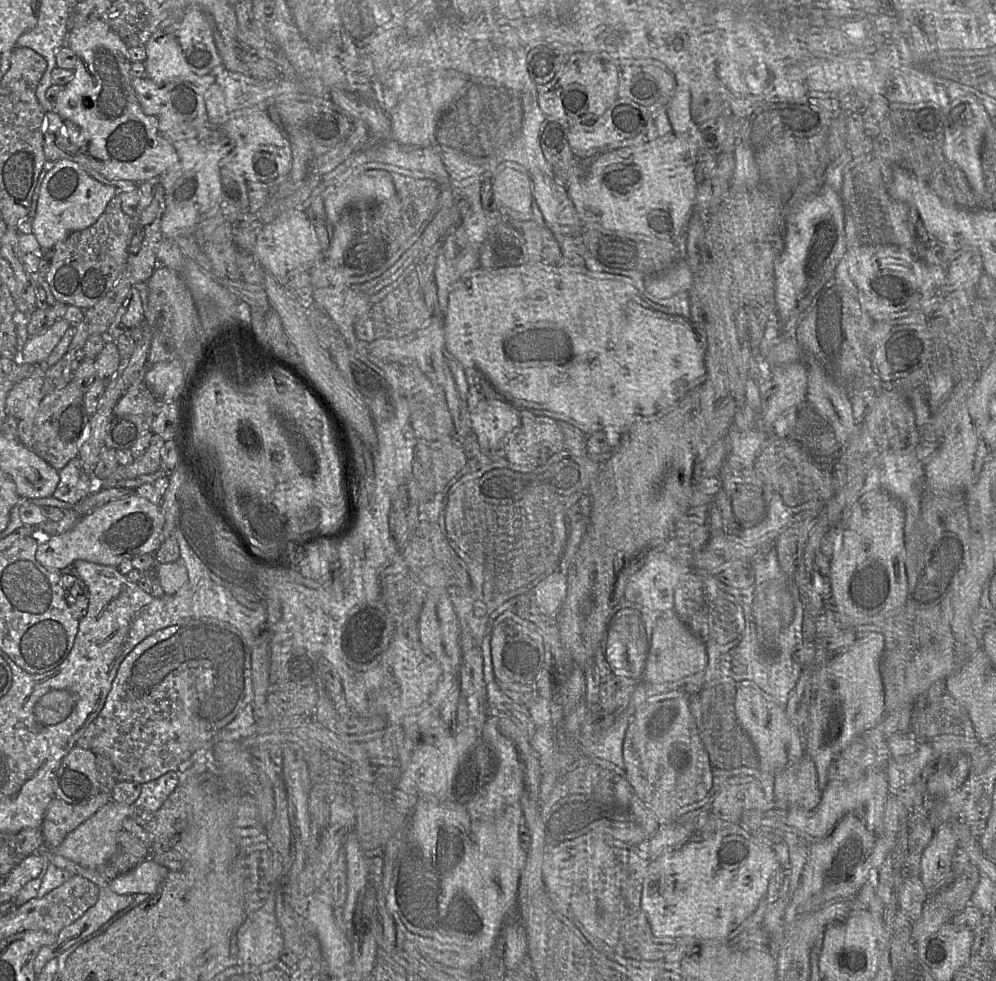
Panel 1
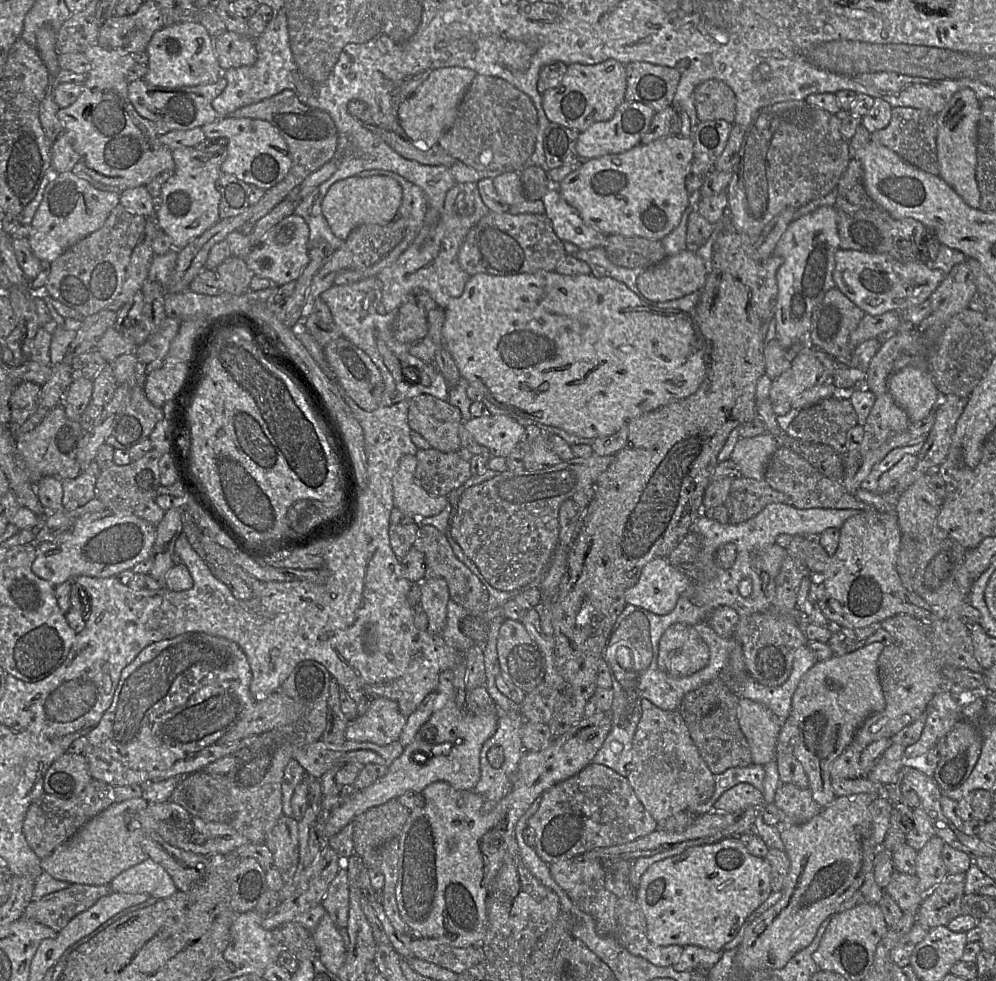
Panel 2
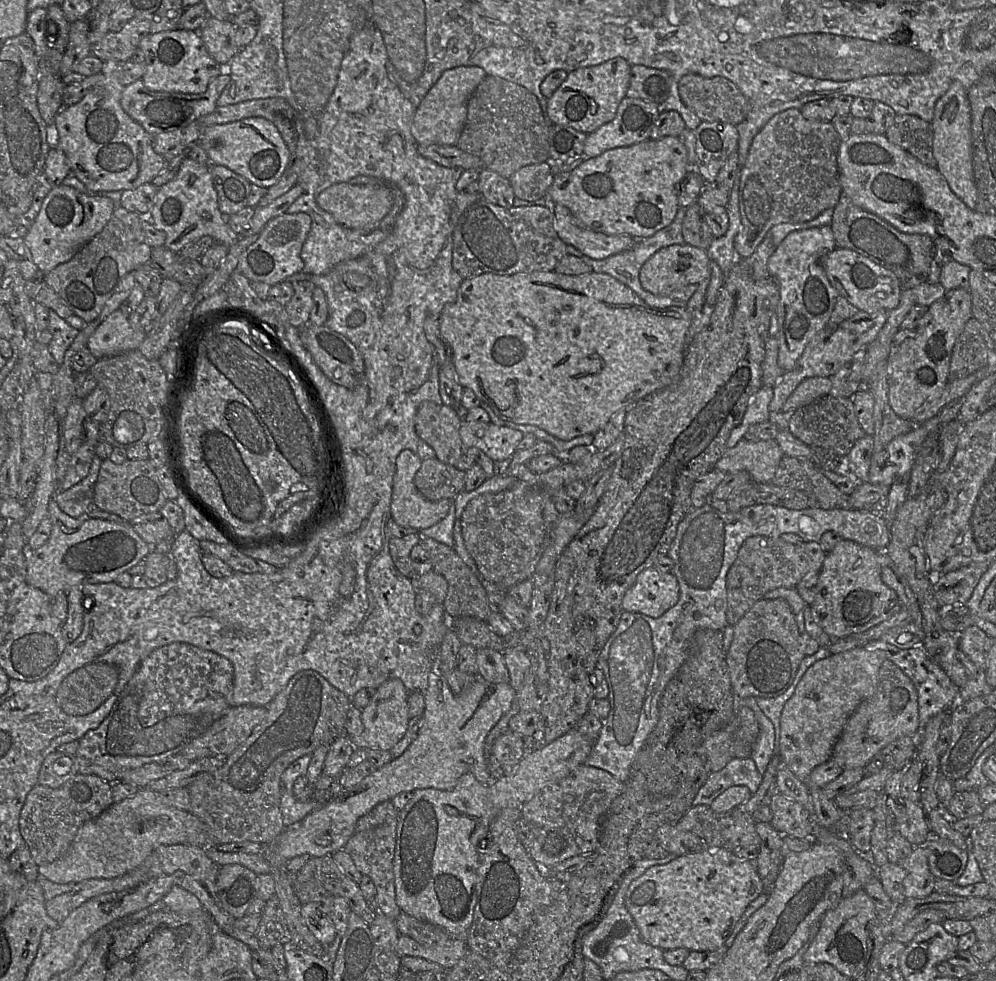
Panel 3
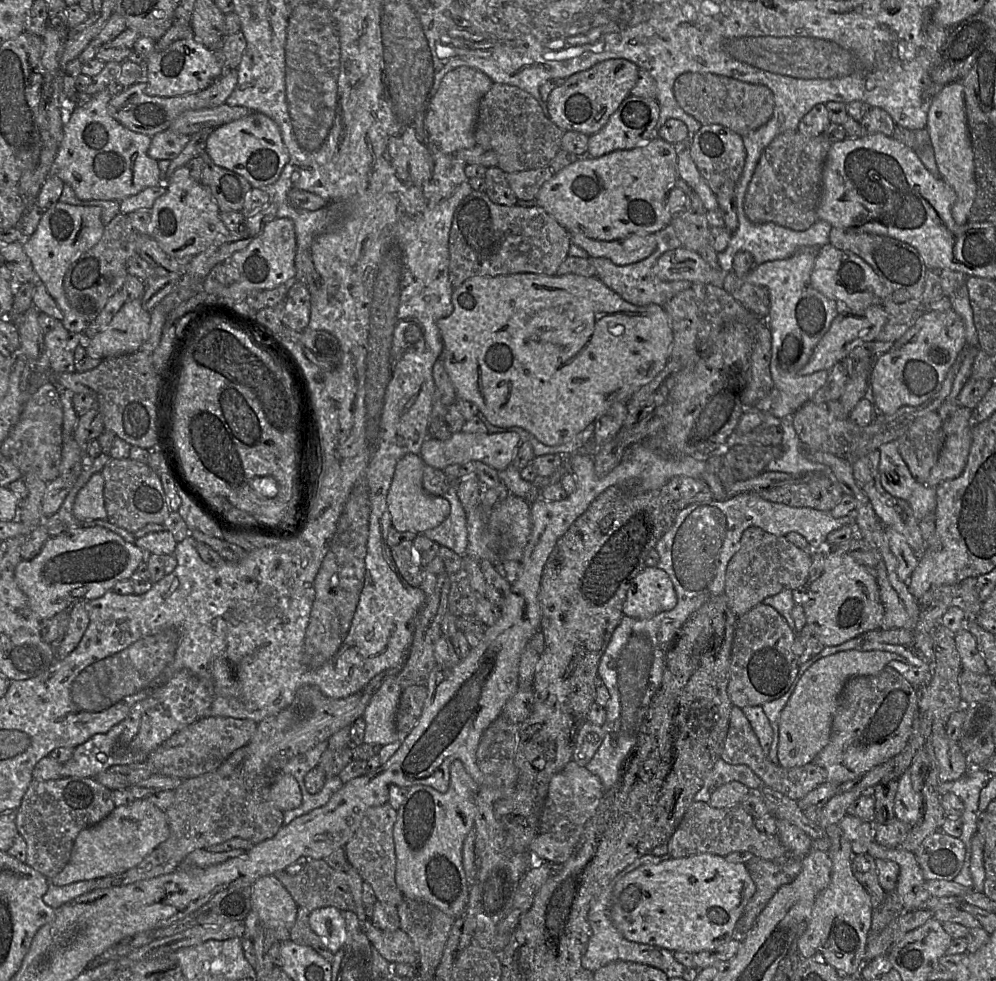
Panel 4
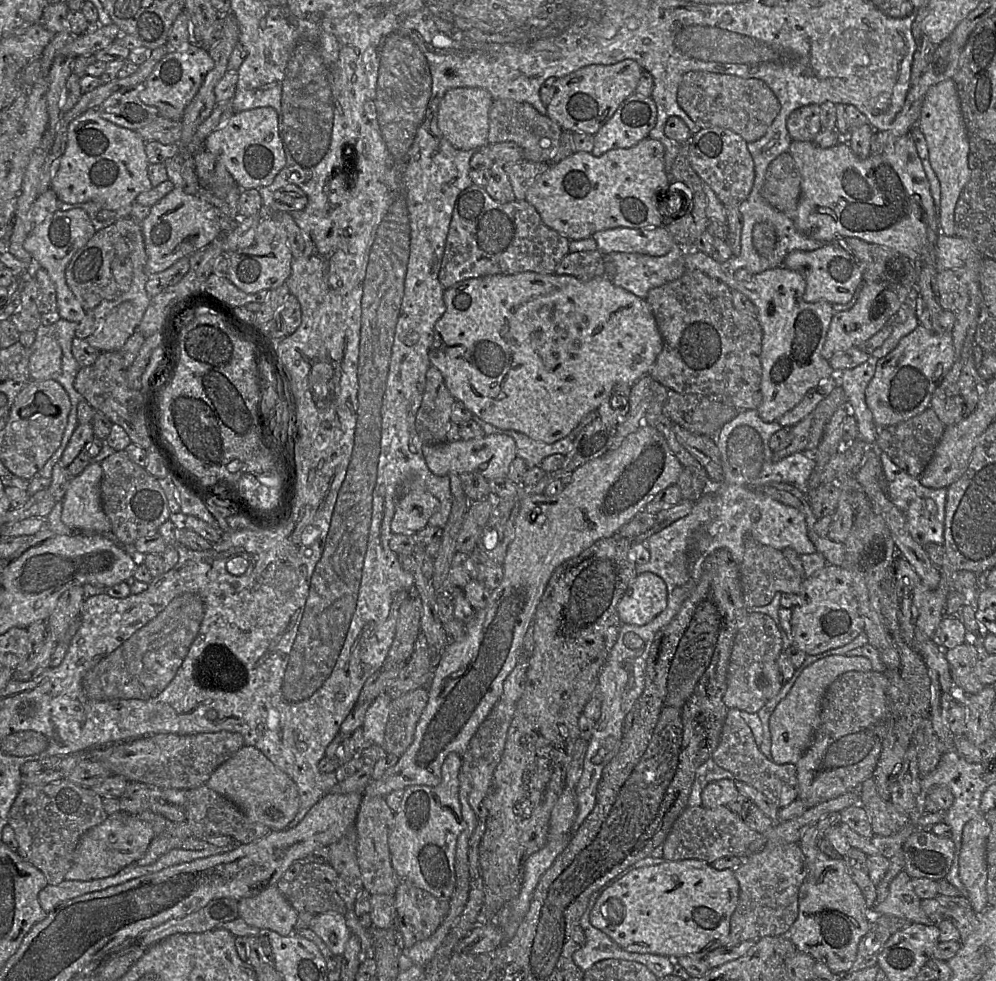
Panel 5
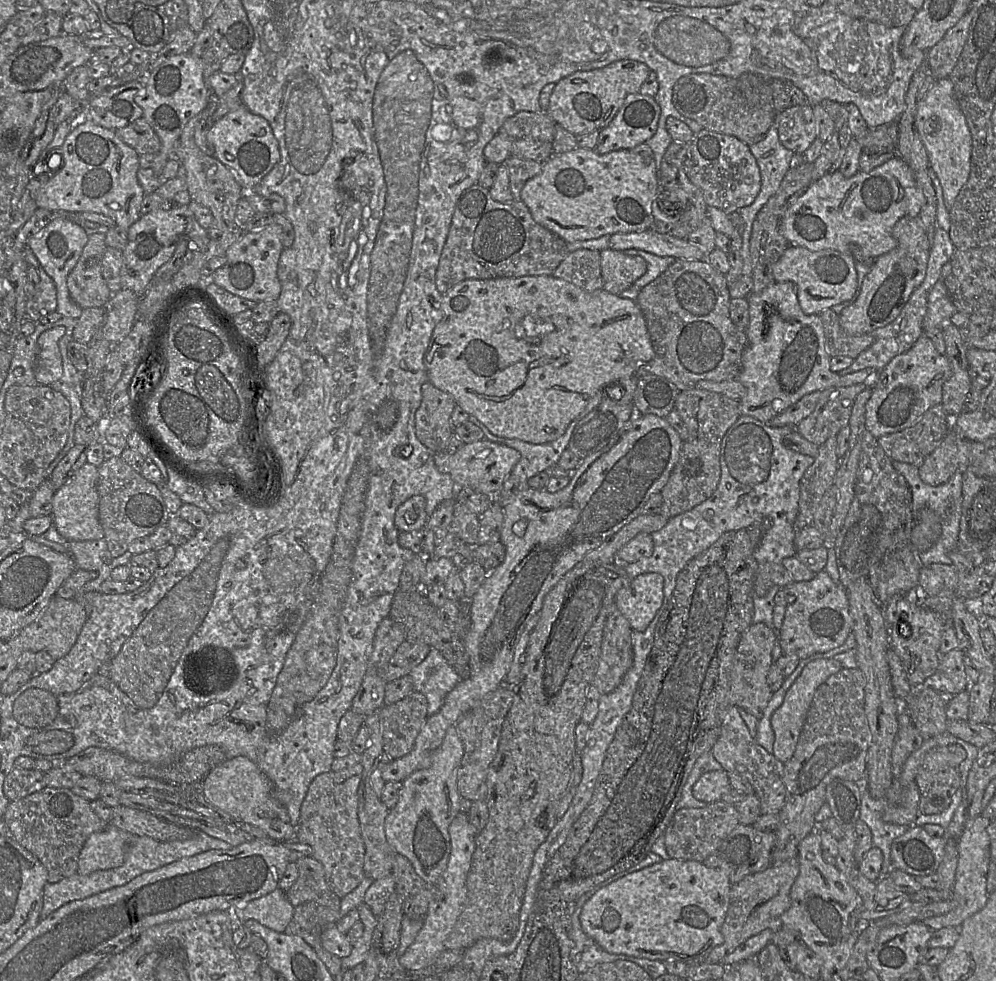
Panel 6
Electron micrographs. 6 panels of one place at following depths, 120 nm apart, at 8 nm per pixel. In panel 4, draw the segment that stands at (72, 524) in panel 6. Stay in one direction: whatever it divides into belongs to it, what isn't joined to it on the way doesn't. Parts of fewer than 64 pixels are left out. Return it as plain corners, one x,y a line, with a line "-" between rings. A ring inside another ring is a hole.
97,472
77,493
72,509
74,517
79,521
108,520
103,492
104,477

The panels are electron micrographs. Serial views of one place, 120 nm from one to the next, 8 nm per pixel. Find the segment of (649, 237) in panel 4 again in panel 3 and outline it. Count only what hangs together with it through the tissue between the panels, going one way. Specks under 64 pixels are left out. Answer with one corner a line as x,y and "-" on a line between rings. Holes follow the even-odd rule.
553,204
554,228
567,245
580,250
584,255
601,260
631,249
637,242
629,235
607,235
595,232
580,224
571,211
560,204

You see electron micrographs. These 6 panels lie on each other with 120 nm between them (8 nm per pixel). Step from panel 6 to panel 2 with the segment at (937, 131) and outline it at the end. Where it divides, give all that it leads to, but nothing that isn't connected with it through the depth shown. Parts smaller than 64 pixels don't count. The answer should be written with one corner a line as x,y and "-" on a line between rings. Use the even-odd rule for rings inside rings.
968,88
956,92
937,114
937,158
939,177
945,181
972,208
980,207
980,191
976,181
977,130
980,119
980,101

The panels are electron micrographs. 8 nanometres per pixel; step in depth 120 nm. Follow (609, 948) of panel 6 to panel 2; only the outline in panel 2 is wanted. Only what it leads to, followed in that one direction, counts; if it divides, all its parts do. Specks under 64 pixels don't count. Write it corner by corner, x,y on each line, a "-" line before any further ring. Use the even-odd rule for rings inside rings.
740,837
693,846
654,863
637,888
649,940
658,946
695,945
723,950
745,919
772,893
770,873
767,860
751,855

